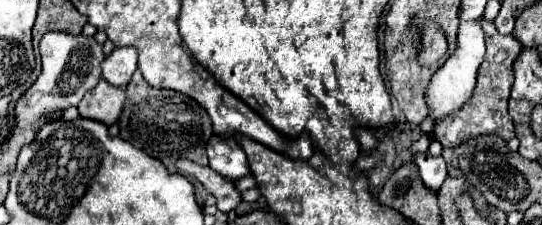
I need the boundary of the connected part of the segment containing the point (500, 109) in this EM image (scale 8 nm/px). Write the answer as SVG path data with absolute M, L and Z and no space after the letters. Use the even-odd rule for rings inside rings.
M480 20L484 34L486 34L486 58L478 70L478 84L476 90L470 98L470 102L466 102L466 106L462 106L458 112L454 112L454 116L438 122L434 136L436 140L442 142L444 148L450 146L458 146L464 138L472 138L478 134L498 134L500 138L504 138L506 142L510 138L514 138L514 122L508 116L508 98L510 98L510 88L514 82L514 60L518 58L518 54L522 52L522 46L512 38L512 36L502 36L496 26L488 20Z

